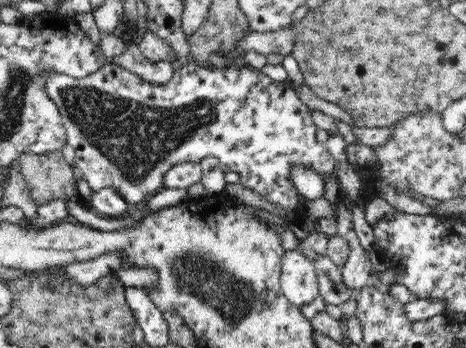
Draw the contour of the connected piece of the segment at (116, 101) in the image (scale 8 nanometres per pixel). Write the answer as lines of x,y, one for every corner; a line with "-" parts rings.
105,62
101,68
98,68
95,72
80,79
65,73
61,74
60,72
55,72
54,70
41,70
41,72
39,72
39,79
43,81
43,84
41,85
43,85
45,93
49,95
49,99
57,105
66,128
67,143
74,148
76,167
81,169
81,172
83,173
82,176
85,181
87,181
87,184
89,184
89,187
91,187
91,191
94,193
99,192
104,188
111,188
121,197
121,199
125,199
125,203
127,203
131,209
133,209
133,206
136,204
139,204
139,202
143,202
149,194
154,195
156,192
165,188
165,174
167,174
173,166
191,161
199,163
205,156
216,156
221,161
221,164
229,167
230,171
239,173
240,182
245,188
251,188
253,192
261,194
265,200
270,200
273,204
284,208
291,216
305,215
304,199
297,194
297,189
295,189
291,182
292,167
303,166
312,169
319,175
331,175
336,166
335,157
317,140
316,132
318,128
313,123
311,111
309,111
309,108
299,99
299,95
294,88
295,85
289,80
275,82
271,80
271,78
265,76
263,72
250,65
243,68
215,67
213,69
213,67
204,68
197,62
185,63
181,68
175,69
173,78
164,85
153,84
114,62

